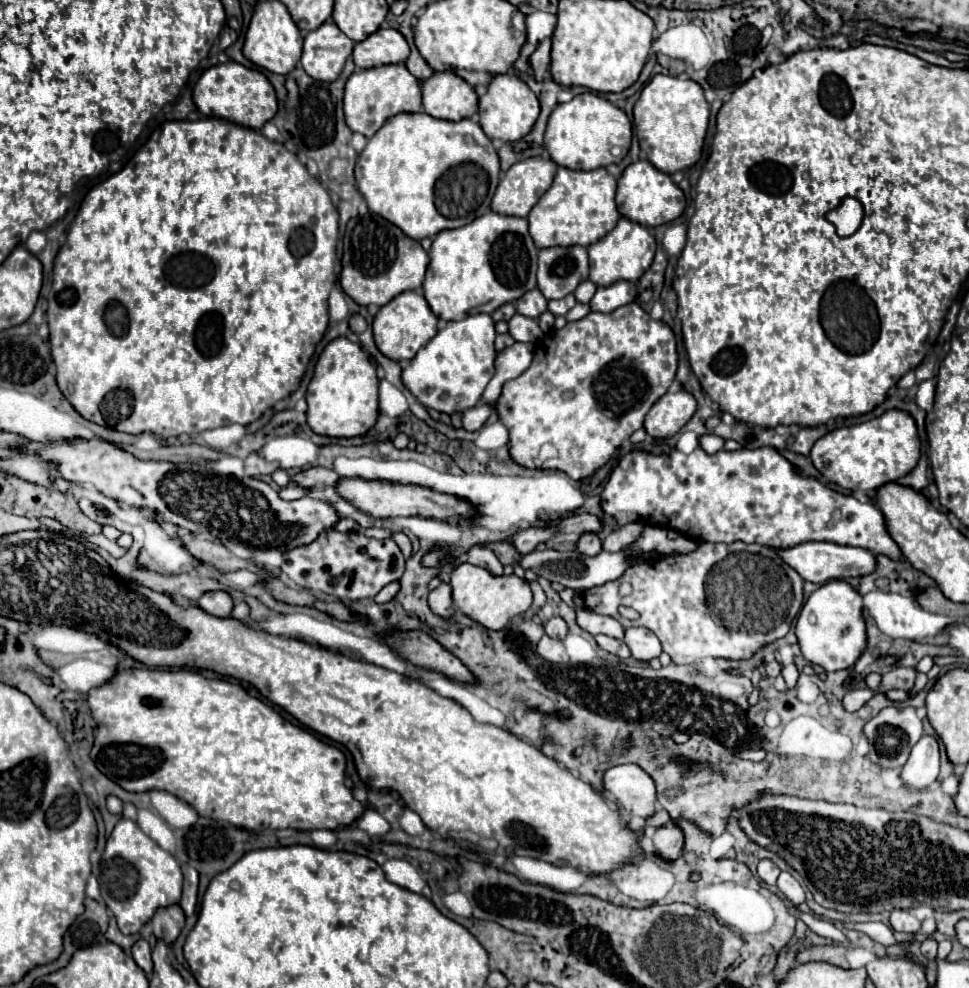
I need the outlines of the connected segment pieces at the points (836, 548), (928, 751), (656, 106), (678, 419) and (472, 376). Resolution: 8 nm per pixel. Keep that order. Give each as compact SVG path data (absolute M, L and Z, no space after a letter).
M802 542L802 544L796 544L792 548L774 548L774 550L804 580L818 582L818 584L824 584L828 580L846 580L846 578L866 576L874 570L874 564L876 564L876 556L870 550L840 546L840 544L832 544L832 542Z
M922 736L912 748L908 762L900 770L900 778L906 788L926 790L938 778L940 750L934 736Z
M656 74L642 90L634 106L634 130L640 150L660 172L674 174L692 168L702 156L702 144L708 130L710 106L702 88L688 78Z
M668 392L644 420L644 430L652 438L670 438L674 436L696 412L696 400L690 392Z
M470 314L464 320L448 322L438 334L410 360L402 372L404 386L416 396L416 400L440 414L464 414L480 404L482 394L496 372L494 350L494 322L488 314Z

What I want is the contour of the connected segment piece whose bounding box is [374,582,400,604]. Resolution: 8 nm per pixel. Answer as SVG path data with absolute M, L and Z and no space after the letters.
M392 582L392 584L388 584L388 586L384 586L376 596L374 596L374 602L378 602L378 604L382 604L382 602L390 602L394 596L396 596L396 592L398 592L398 582Z

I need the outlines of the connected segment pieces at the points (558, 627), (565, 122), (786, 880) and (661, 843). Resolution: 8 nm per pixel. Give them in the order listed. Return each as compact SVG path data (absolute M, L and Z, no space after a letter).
M550 618L546 624L544 624L544 630L550 638L558 638L558 640L564 640L566 634L568 634L568 628L566 628L566 622L562 618Z
M592 92L578 94L574 96L574 100L558 104L550 114L544 134L544 146L550 158L558 166L572 170L594 170L608 164L620 164L630 150L630 142L632 124L624 110Z
M782 872L778 876L778 884L776 886L780 888L780 892L788 898L788 902L792 906L802 906L806 902L806 894L804 894L800 882L790 872Z
M666 826L666 828L658 828L654 832L654 848L656 848L656 856L664 862L674 862L680 858L682 846L684 846L684 838L682 838L682 830L676 826Z

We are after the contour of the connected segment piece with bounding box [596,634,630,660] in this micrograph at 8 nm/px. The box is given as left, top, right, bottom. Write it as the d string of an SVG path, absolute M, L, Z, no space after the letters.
M598 634L598 636L596 636L596 642L598 642L598 646L600 646L602 650L606 650L608 654L618 656L620 660L626 660L626 658L630 656L630 650L628 650L628 646L626 646L622 640L616 640L616 638L608 638L608 636Z

